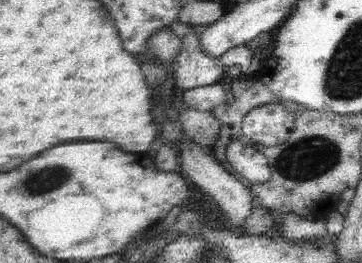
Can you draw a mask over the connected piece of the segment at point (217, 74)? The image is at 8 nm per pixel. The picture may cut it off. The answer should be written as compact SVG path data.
M199 35L182 39L182 49L175 60L167 65L172 82L183 90L211 86L224 76L224 67L200 47Z

